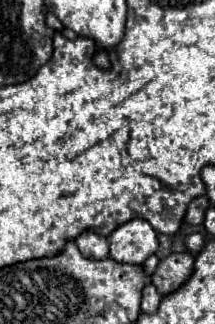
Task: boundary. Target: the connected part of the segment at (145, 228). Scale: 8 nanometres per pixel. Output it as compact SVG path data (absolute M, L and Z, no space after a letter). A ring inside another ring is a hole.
M130 220L116 228L110 238L110 258L120 264L142 264L158 250L154 228L146 220Z

